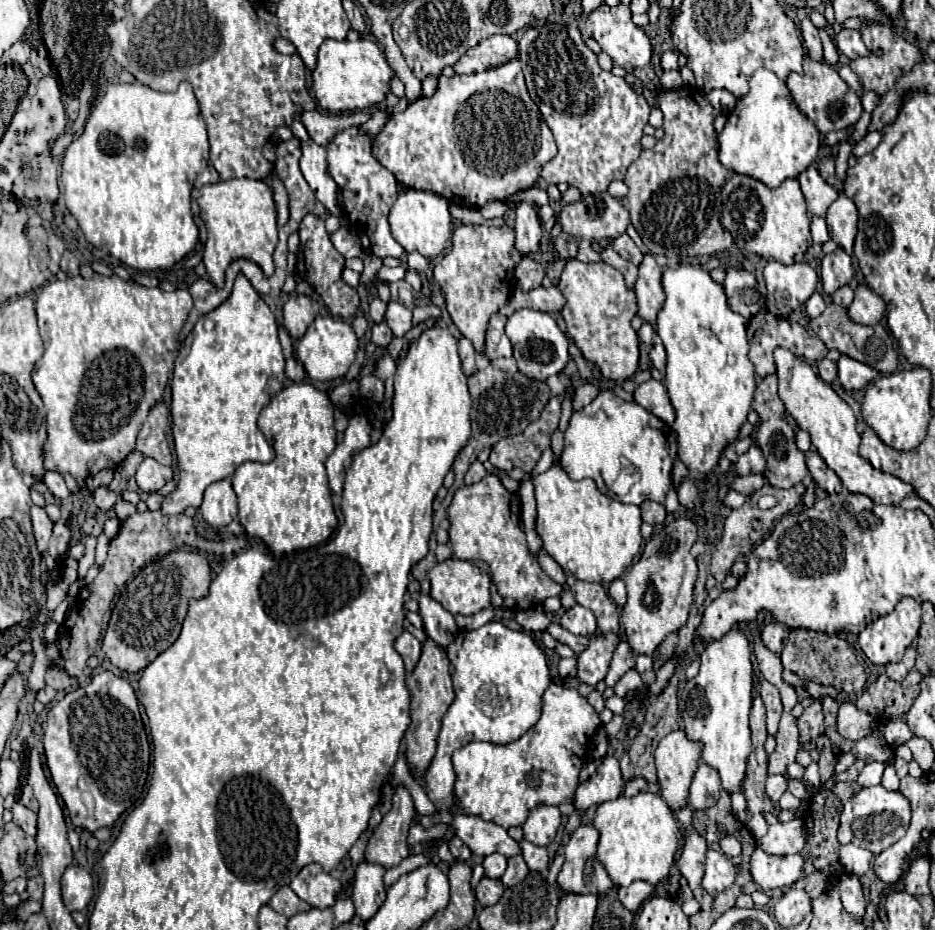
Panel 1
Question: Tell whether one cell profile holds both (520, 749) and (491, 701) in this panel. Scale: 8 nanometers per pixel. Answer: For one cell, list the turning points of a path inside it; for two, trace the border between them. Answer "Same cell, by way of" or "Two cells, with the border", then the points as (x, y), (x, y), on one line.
Two cells, with the border (457, 750), (474, 741), (505, 745), (519, 740), (521, 736), (524, 736), (539, 721), (543, 694), (547, 688)

